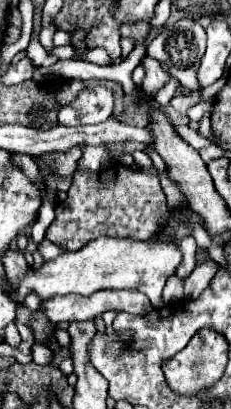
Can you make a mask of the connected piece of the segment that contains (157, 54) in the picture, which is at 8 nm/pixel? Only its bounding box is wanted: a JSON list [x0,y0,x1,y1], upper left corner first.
[146,19,206,91]

